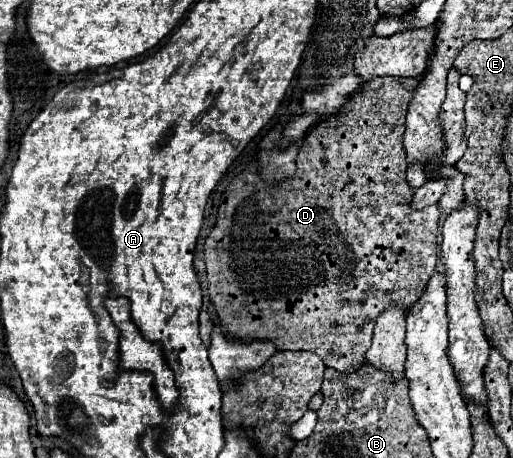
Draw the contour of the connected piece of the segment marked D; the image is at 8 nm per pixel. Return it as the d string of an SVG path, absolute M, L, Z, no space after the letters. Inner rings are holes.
M376 77L372 79L362 93L356 93L352 101L342 109L342 113L330 121L320 123L314 127L306 139L300 145L298 161L296 161L296 175L290 181L284 181L282 185L262 185L258 181L258 163L256 159L232 179L232 183L222 193L222 203L218 209L216 225L212 227L210 237L204 243L204 261L206 261L206 275L208 275L208 291L210 299L216 307L216 313L220 317L222 329L240 341L248 339L268 339L276 345L276 349L292 349L292 351L312 351L316 353L328 367L340 371L340 373L356 373L364 365L366 351L372 345L372 331L376 325L378 315L382 315L390 307L402 307L406 313L414 307L414 301L420 299L424 293L428 279L432 277L432 271L436 269L438 261L438 245L436 245L436 233L438 233L438 221L440 213L438 207L432 205L422 211L410 209L410 197L414 195L414 189L410 189L406 181L406 151L402 147L402 135L404 135L404 121L408 103L414 97L414 89L420 85L420 79L404 79L404 77Z

